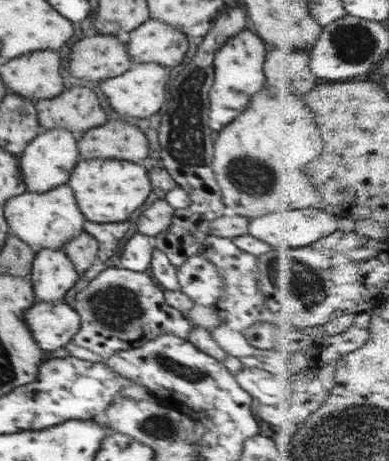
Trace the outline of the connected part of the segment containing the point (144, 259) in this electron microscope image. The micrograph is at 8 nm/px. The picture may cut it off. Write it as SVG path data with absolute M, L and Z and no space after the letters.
M134 231L133 236L124 245L120 265L127 270L148 272L154 249L153 237Z

